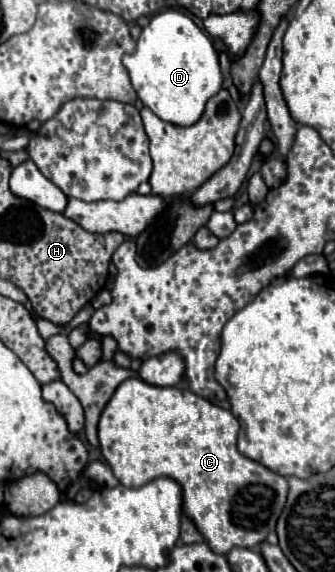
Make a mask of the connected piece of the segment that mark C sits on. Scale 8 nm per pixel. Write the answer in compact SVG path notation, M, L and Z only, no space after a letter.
M130 377L120 383L106 403L98 423L98 441L114 477L124 487L140 487L162 475L174 479L182 487L182 511L204 535L210 549L224 555L232 547L258 547L276 527L288 495L286 477L244 457L236 449L238 431L238 419L230 411L212 405L204 397L198 397L188 389L156 387L140 377Z

